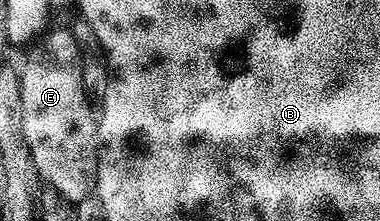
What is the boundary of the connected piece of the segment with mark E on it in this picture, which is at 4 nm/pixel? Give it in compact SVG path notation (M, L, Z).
M71 30L51 31L32 47L37 46L18 72L22 133L26 133L26 145L30 145L30 157L37 175L47 186L76 204L96 190L100 160L98 115L82 81L84 60L78 41Z

